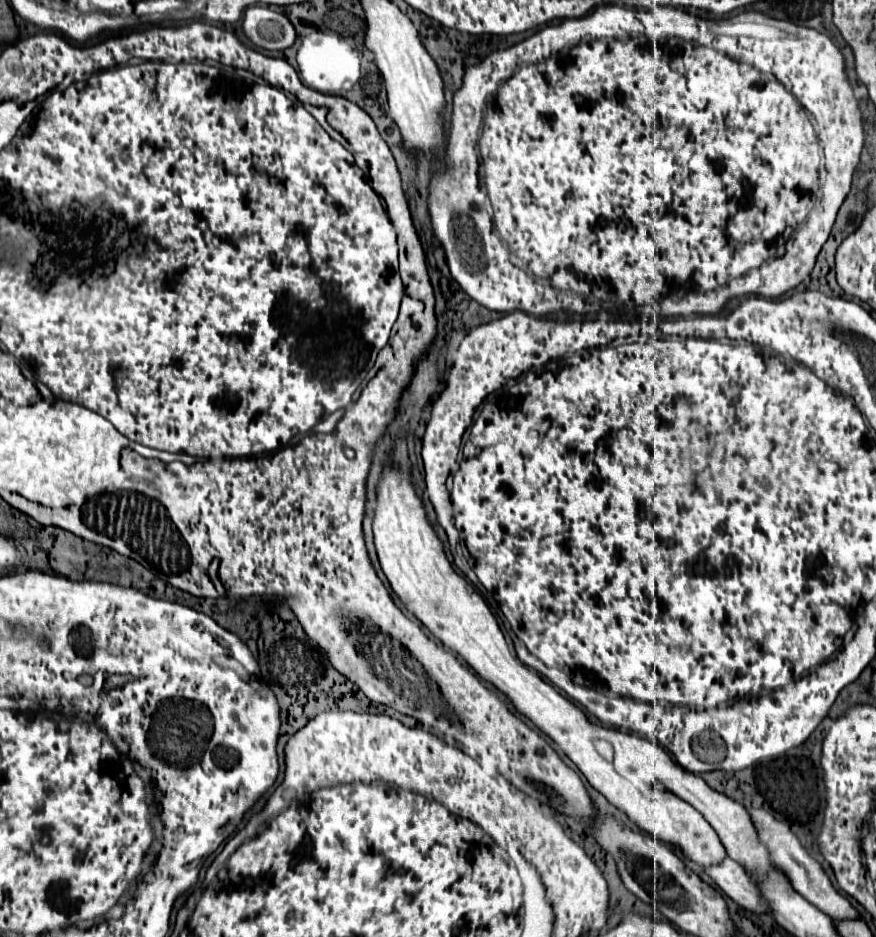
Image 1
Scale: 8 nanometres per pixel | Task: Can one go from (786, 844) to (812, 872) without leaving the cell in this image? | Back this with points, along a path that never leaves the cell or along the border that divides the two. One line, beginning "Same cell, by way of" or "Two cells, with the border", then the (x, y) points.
Same cell, by way of (812, 870)

